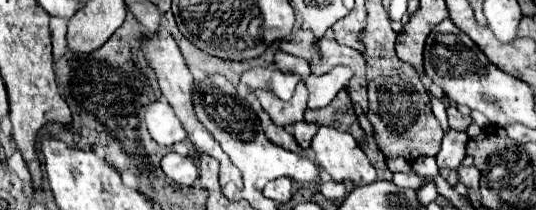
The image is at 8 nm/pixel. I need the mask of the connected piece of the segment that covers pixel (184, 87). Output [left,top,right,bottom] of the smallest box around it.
[143,29,243,187]

